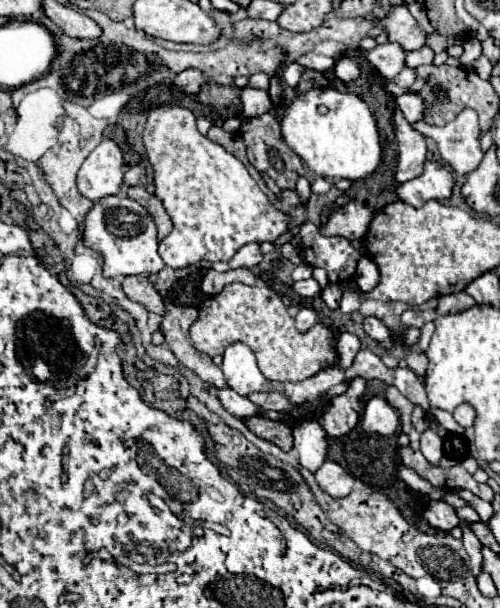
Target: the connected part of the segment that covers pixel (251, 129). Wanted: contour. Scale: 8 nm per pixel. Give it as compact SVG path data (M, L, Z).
M264 113L264 115L254 117L254 119L244 119L242 127L240 127L240 135L244 137L244 143L248 147L250 163L258 171L264 171L268 177L272 177L280 189L294 189L296 179L304 173L304 167L300 163L300 157L282 139L280 121L270 113Z

